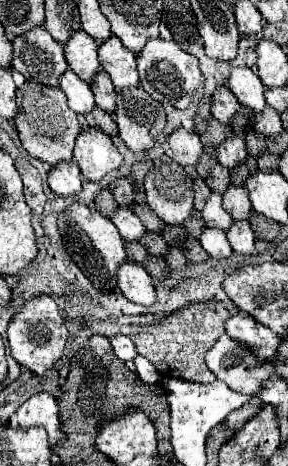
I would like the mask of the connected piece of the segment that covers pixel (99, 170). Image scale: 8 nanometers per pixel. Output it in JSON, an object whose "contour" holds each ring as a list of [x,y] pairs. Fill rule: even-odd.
{"contour":[[[93,128],[91,132],[81,132],[77,136],[73,158],[89,182],[101,182],[107,174],[117,172],[123,166],[123,156],[111,138]]]}

